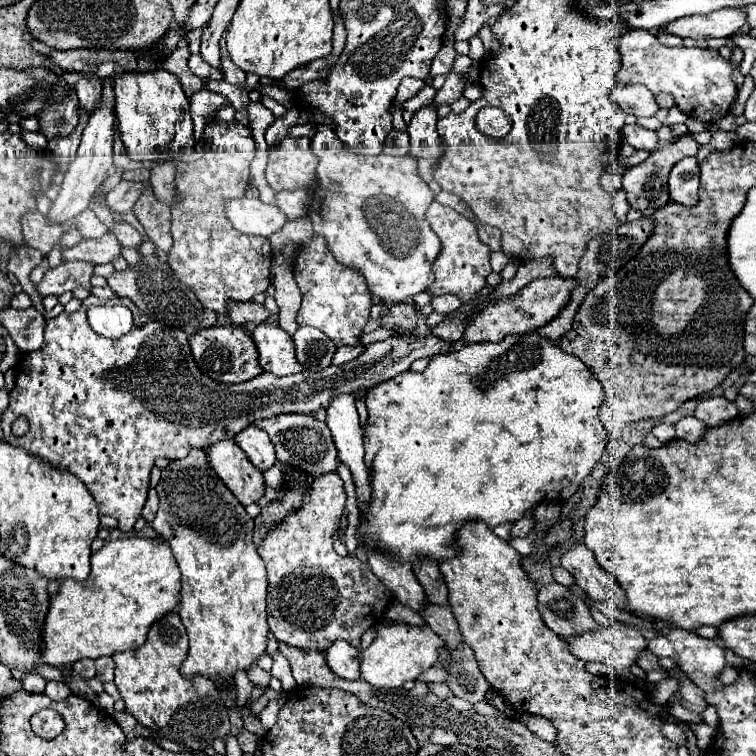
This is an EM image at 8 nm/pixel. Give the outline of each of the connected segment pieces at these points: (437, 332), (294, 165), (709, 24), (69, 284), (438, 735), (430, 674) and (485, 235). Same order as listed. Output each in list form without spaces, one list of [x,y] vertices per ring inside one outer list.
[[[466,318],[464,320],[444,320],[436,328],[432,328],[432,334],[436,338],[442,338],[444,342],[448,340],[450,344],[460,342],[460,336],[464,334],[464,322],[466,322]]]
[[[286,138],[274,150],[266,166],[266,182],[274,192],[306,188],[316,176],[318,158],[312,152],[312,140]]]
[[[720,8],[708,14],[692,14],[680,20],[674,20],[666,30],[680,38],[710,40],[710,38],[728,38],[746,24],[744,8]]]
[[[62,262],[56,268],[48,268],[44,272],[44,278],[40,284],[36,284],[36,290],[42,298],[48,294],[60,296],[64,292],[72,292],[78,286],[90,288],[90,276],[92,276],[94,264],[84,262]]]
[[[436,730],[436,732],[432,732],[432,736],[430,736],[430,742],[432,742],[432,744],[450,746],[450,744],[454,744],[454,736],[452,736],[450,732],[446,732],[446,730]]]
[[[431,667],[425,672],[423,672],[418,680],[423,681],[425,683],[429,682],[446,682],[447,674],[444,669],[438,669],[435,667]]]
[[[478,224],[478,236],[480,240],[490,246],[490,250],[500,250],[500,230],[488,224]]]

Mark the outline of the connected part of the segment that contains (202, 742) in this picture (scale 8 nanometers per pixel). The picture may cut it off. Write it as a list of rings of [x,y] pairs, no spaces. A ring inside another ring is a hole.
[[[170,612],[150,626],[148,640],[134,650],[116,652],[116,678],[126,710],[146,728],[160,730],[168,740],[204,752],[216,738],[226,738],[230,730],[228,708],[220,698],[220,690],[206,676],[182,676],[180,664],[188,652],[188,634],[176,612]]]

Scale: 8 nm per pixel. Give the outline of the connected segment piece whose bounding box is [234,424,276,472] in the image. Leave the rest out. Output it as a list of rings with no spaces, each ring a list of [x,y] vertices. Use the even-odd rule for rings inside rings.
[[[248,426],[244,428],[244,432],[238,432],[238,436],[234,438],[234,442],[246,452],[248,460],[262,472],[266,472],[268,468],[272,468],[276,464],[276,452],[274,452],[274,444],[270,442],[268,434],[258,428],[258,426]]]

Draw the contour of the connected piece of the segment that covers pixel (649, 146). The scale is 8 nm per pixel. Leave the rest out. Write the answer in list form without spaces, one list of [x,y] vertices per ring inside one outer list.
[[[632,124],[632,126],[624,126],[622,128],[622,136],[624,136],[624,142],[628,142],[632,148],[646,148],[646,150],[654,150],[656,144],[660,142],[656,132],[654,130],[648,130],[648,128],[642,128],[638,124]]]

